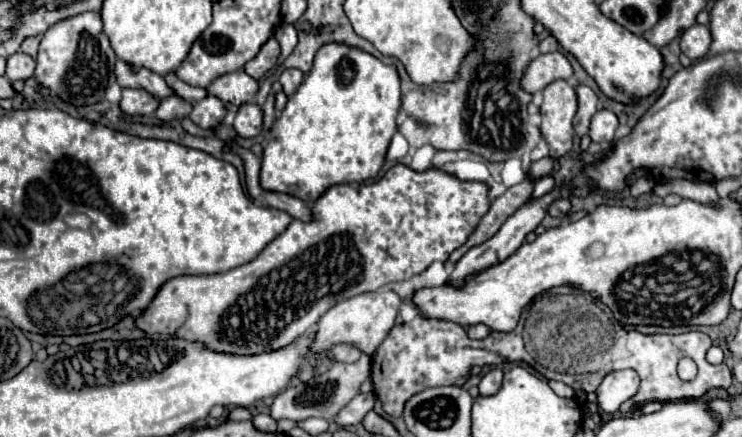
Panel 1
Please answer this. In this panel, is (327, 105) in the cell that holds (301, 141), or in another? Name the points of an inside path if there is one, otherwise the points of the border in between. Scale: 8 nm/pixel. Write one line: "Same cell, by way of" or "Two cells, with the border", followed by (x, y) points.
Same cell, by way of (316, 122)

